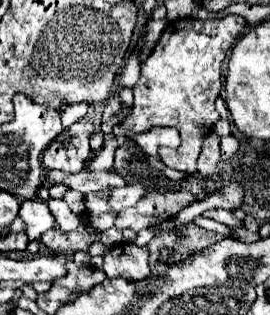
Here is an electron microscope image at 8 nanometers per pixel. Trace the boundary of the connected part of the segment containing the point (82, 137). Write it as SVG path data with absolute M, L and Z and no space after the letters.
M79 120L71 130L63 130L57 140L53 140L41 154L45 168L55 168L61 172L79 172L83 162L89 158L89 136L93 134L93 124Z

